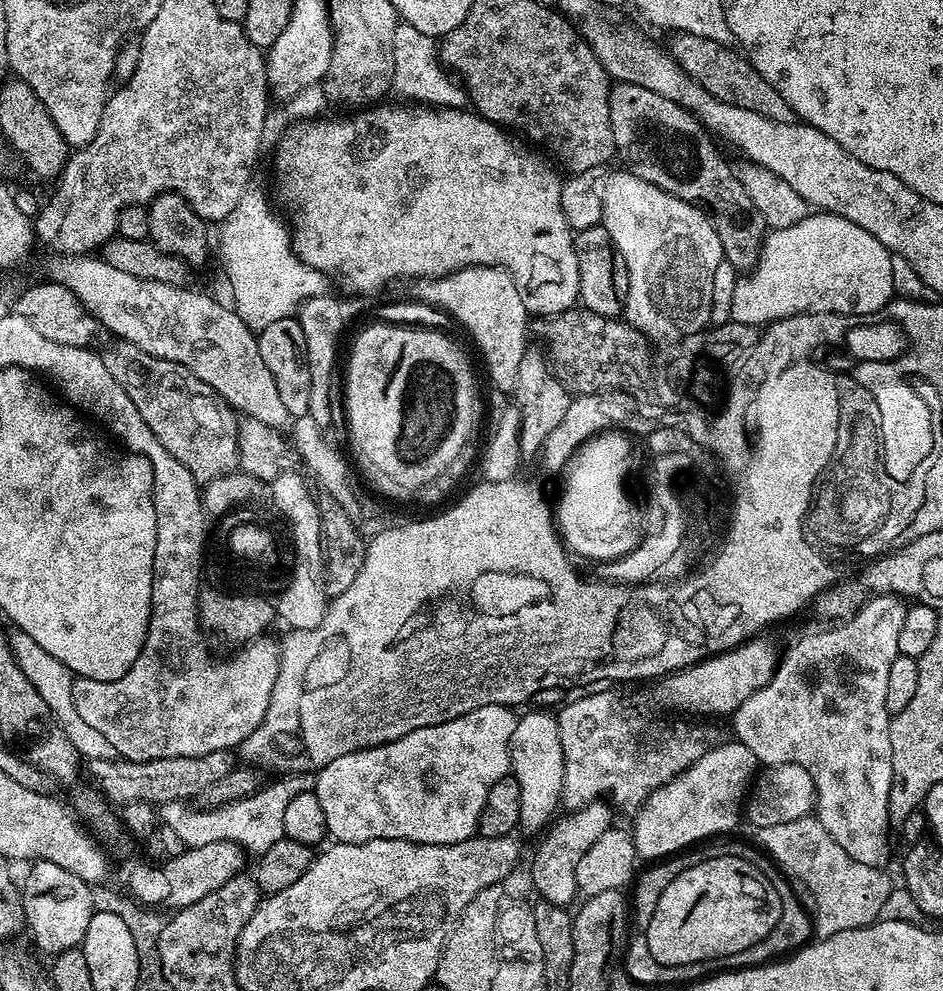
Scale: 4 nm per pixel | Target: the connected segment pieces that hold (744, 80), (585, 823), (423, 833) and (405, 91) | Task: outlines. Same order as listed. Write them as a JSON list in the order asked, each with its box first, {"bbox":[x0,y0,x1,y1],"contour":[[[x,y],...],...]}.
[{"bbox":[666,32,797,124],"contour":[[[685,32],[675,33],[671,37],[672,41],[666,44],[667,51],[680,64],[680,68],[687,74],[691,80],[698,82],[698,86],[702,86],[702,90],[706,90],[714,98],[718,98],[722,102],[728,102],[730,106],[740,106],[746,110],[754,110],[754,114],[762,114],[766,118],[770,118],[774,122],[784,122],[791,124],[797,119],[796,111],[789,106],[782,94],[770,86],[770,82],[766,82],[766,78],[762,78],[762,74],[758,74],[758,70],[754,70],[754,66],[739,51],[731,52],[733,49],[727,44],[719,44],[708,38],[698,38],[694,34],[686,34]]]},{"bbox":[532,802,614,906],"contour":[[[593,802],[569,811],[564,814],[568,816],[562,817],[560,821],[557,819],[543,833],[545,836],[541,838],[540,845],[537,846],[536,853],[532,856],[532,884],[536,887],[541,901],[568,906],[571,905],[572,899],[577,899],[578,862],[581,860],[582,854],[586,854],[586,850],[590,850],[590,846],[594,846],[594,842],[598,842],[598,838],[602,838],[602,834],[606,834],[606,830],[613,827],[614,824],[613,809],[607,803],[605,804],[604,802]]]},{"bbox":[315,704,518,844],"contour":[[[503,704],[482,706],[478,710],[470,710],[470,714],[462,714],[462,718],[454,718],[450,722],[442,722],[438,726],[419,728],[389,744],[358,750],[354,754],[342,754],[342,758],[334,758],[334,762],[330,762],[316,773],[315,793],[323,812],[326,814],[328,836],[338,844],[361,844],[378,838],[394,838],[395,840],[405,840],[411,844],[457,844],[477,835],[482,806],[486,806],[486,794],[490,794],[490,786],[494,786],[494,782],[509,775],[512,767],[510,738],[514,734],[514,726],[518,719],[517,713],[512,712],[515,711]]]},{"bbox":[392,23,466,108],"contour":[[[397,23],[394,30],[394,78],[392,92],[405,96],[408,101],[433,108],[464,108],[466,93],[459,80],[443,67],[438,55],[438,44],[433,37],[414,30],[414,26]]]}]

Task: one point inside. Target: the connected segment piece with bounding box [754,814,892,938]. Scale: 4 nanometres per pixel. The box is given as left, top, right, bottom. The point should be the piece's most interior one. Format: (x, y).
(847, 895)

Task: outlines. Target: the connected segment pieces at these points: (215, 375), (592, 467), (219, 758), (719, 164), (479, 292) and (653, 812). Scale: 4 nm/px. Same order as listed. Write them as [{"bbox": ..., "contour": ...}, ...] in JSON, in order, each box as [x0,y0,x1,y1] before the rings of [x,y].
[{"bbox":[47,254,290,430],"contour":[[[92,254],[61,255],[52,259],[56,260],[48,264],[47,279],[53,284],[61,284],[76,295],[78,302],[82,302],[84,311],[99,321],[101,329],[108,331],[109,328],[116,335],[113,337],[119,338],[125,344],[138,346],[138,350],[154,358],[186,366],[190,374],[197,376],[209,390],[241,417],[257,420],[277,430],[283,429],[284,423],[284,427],[289,423],[290,417],[286,406],[282,406],[282,397],[278,395],[278,386],[274,386],[274,377],[270,375],[270,370],[266,370],[262,354],[258,354],[257,333],[248,328],[246,322],[242,322],[239,314],[227,303],[219,304],[214,297],[207,296],[204,292],[195,292],[192,286],[179,288],[162,282],[134,278],[134,274],[126,274]]]},{"bbox":[554,432,642,562],"contour":[[[601,432],[581,444],[566,465],[564,489],[560,501],[554,504],[554,523],[563,543],[573,553],[596,562],[625,556],[642,539],[640,508],[632,489],[632,479],[640,472],[640,456],[631,438],[620,432]]]},{"bbox":[92,751,232,806],"contour":[[[231,751],[211,752],[194,758],[158,758],[150,762],[134,762],[117,758],[114,760],[93,759],[92,776],[95,787],[104,793],[105,800],[113,806],[123,806],[130,802],[146,802],[153,806],[163,806],[170,802],[195,801],[195,796],[203,794],[207,788],[215,786],[228,776],[232,768]]]},{"bbox":[608,83,766,273],"contour":[[[613,83],[608,101],[611,128],[618,142],[624,140],[624,135],[636,134],[647,126],[654,126],[664,136],[664,145],[657,146],[654,160],[638,168],[639,175],[671,196],[706,209],[718,234],[718,242],[722,242],[724,258],[735,266],[737,273],[751,272],[766,237],[764,218],[750,200],[739,175],[726,164],[706,127],[692,112],[670,102],[670,98],[662,98],[662,94],[654,94],[654,90],[646,90],[646,86]]]},{"bbox":[414,268,530,393],"contour":[[[463,268],[434,280],[417,280],[414,288],[417,301],[447,313],[472,335],[473,342],[484,355],[493,386],[500,392],[511,393],[518,382],[518,366],[530,341],[530,313],[518,294],[512,275],[505,268]]]},{"bbox":[630,743,758,862],"contour":[[[717,743],[709,752],[702,754],[698,762],[694,762],[677,774],[673,780],[651,792],[648,799],[640,805],[634,816],[636,821],[630,824],[630,831],[636,847],[636,855],[641,861],[656,862],[661,858],[671,858],[704,842],[707,836],[720,836],[723,832],[730,831],[739,820],[742,820],[742,809],[745,807],[746,797],[758,772],[758,761],[745,744],[731,743]]]}]

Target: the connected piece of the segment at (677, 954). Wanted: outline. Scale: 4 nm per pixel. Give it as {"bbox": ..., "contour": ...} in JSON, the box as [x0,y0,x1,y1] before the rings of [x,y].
{"bbox":[643,854,782,966],"contour":[[[712,854],[707,860],[682,870],[682,874],[678,874],[678,878],[662,890],[662,898],[658,898],[654,914],[650,914],[650,922],[643,929],[643,934],[654,962],[662,966],[686,966],[700,964],[703,960],[723,962],[727,956],[728,959],[734,958],[742,950],[750,950],[754,942],[762,942],[762,938],[777,928],[781,920],[782,905],[778,890],[774,890],[766,874],[762,874],[751,859]]]}

